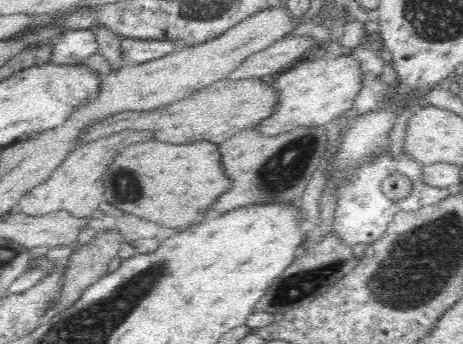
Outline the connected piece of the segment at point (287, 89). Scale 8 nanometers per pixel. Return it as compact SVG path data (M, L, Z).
M351 55L310 59L294 71L280 75L278 79L269 79L270 84L279 91L279 100L272 115L253 127L262 135L272 137L290 129L322 127L335 117L352 114L355 97L362 89L362 78L362 68Z

